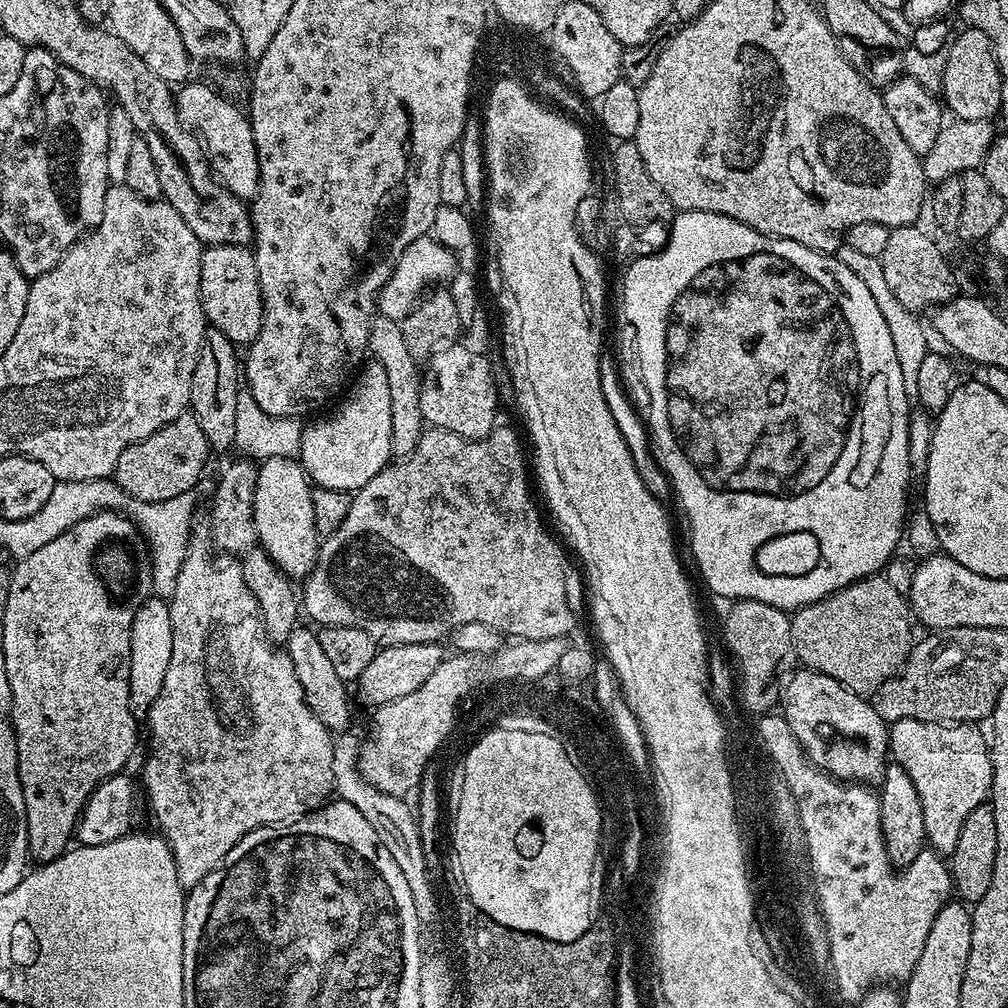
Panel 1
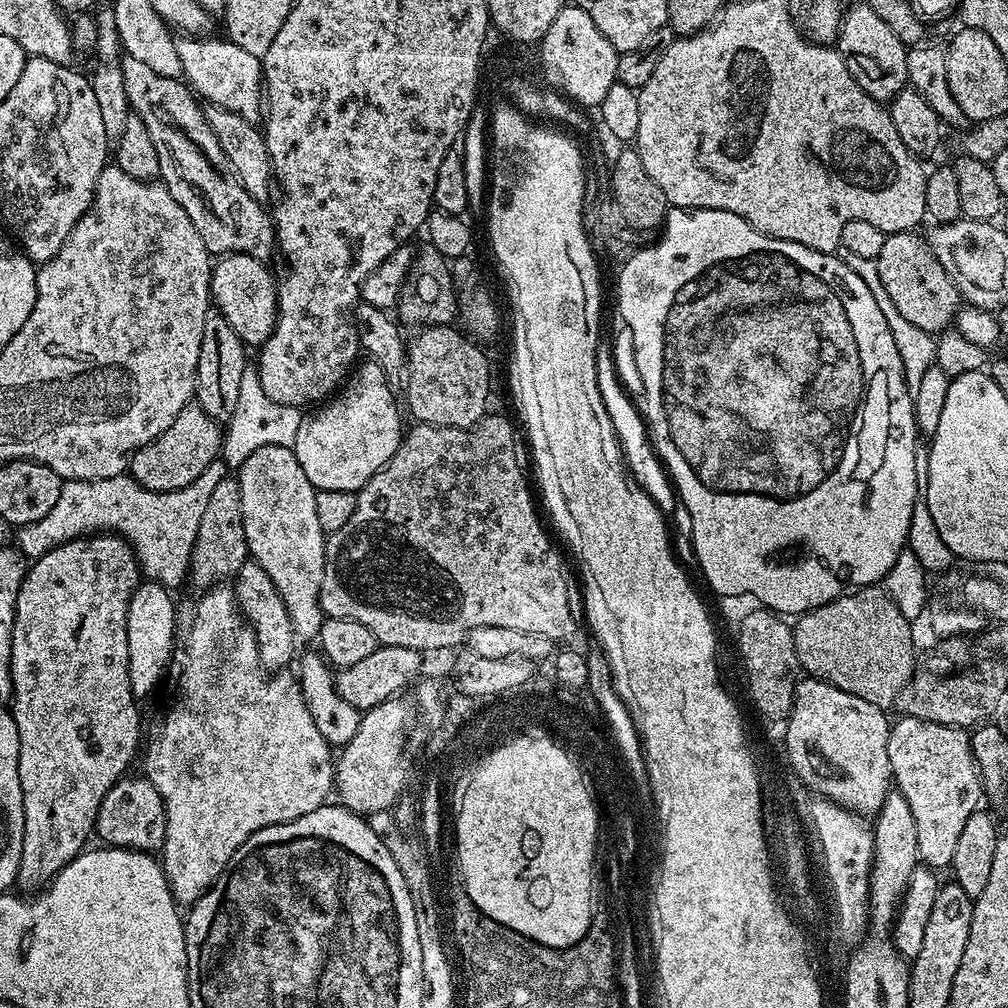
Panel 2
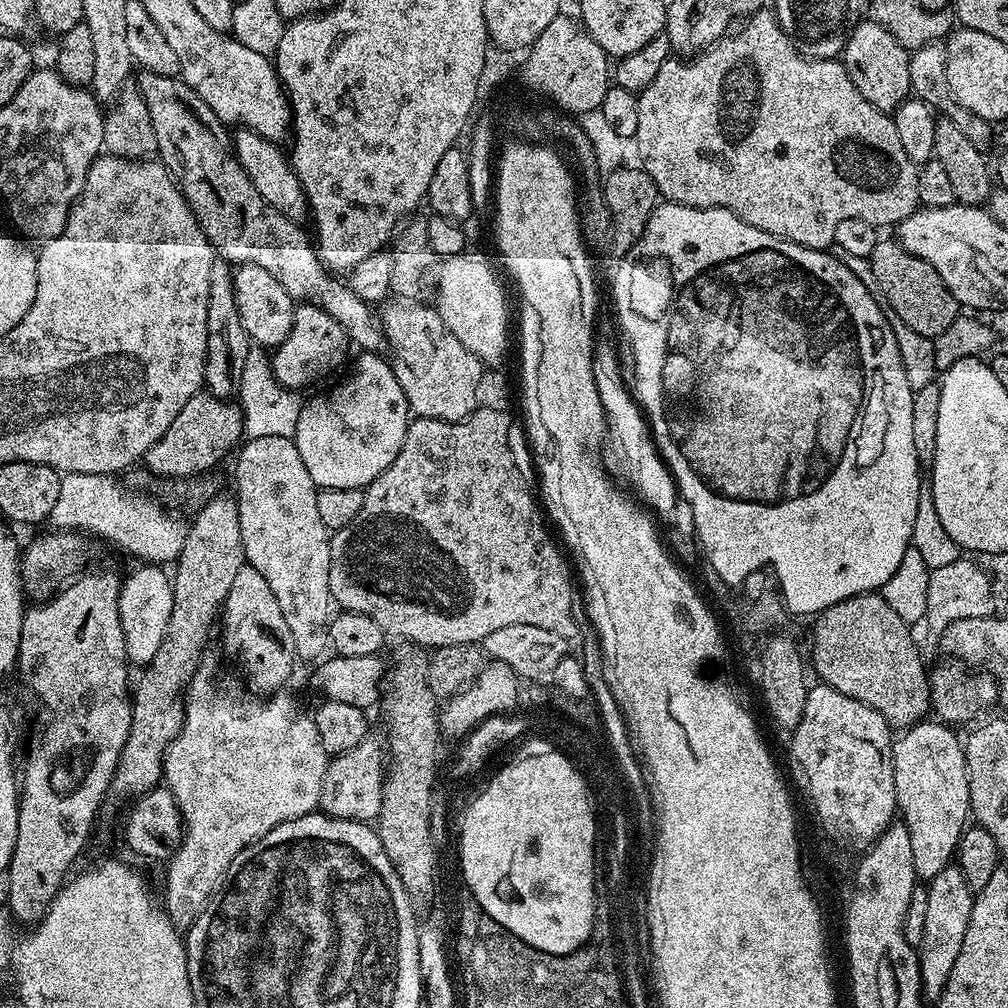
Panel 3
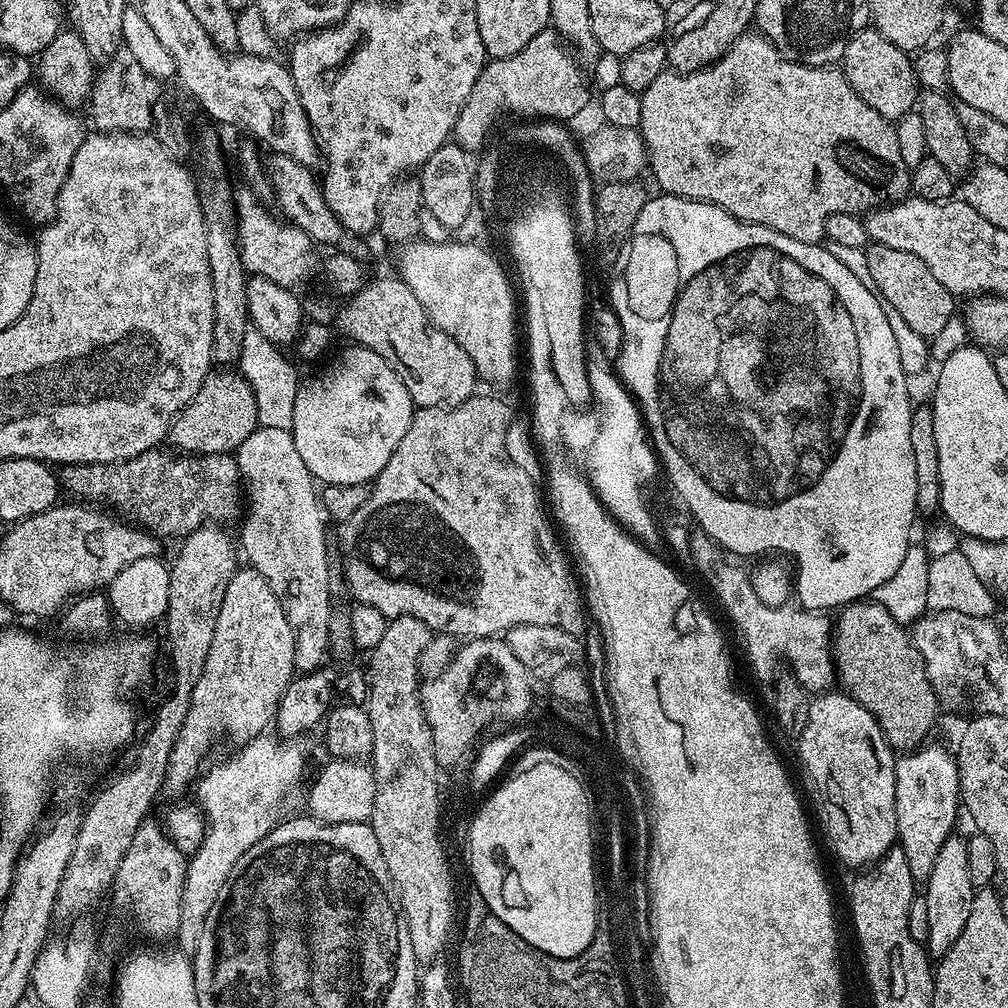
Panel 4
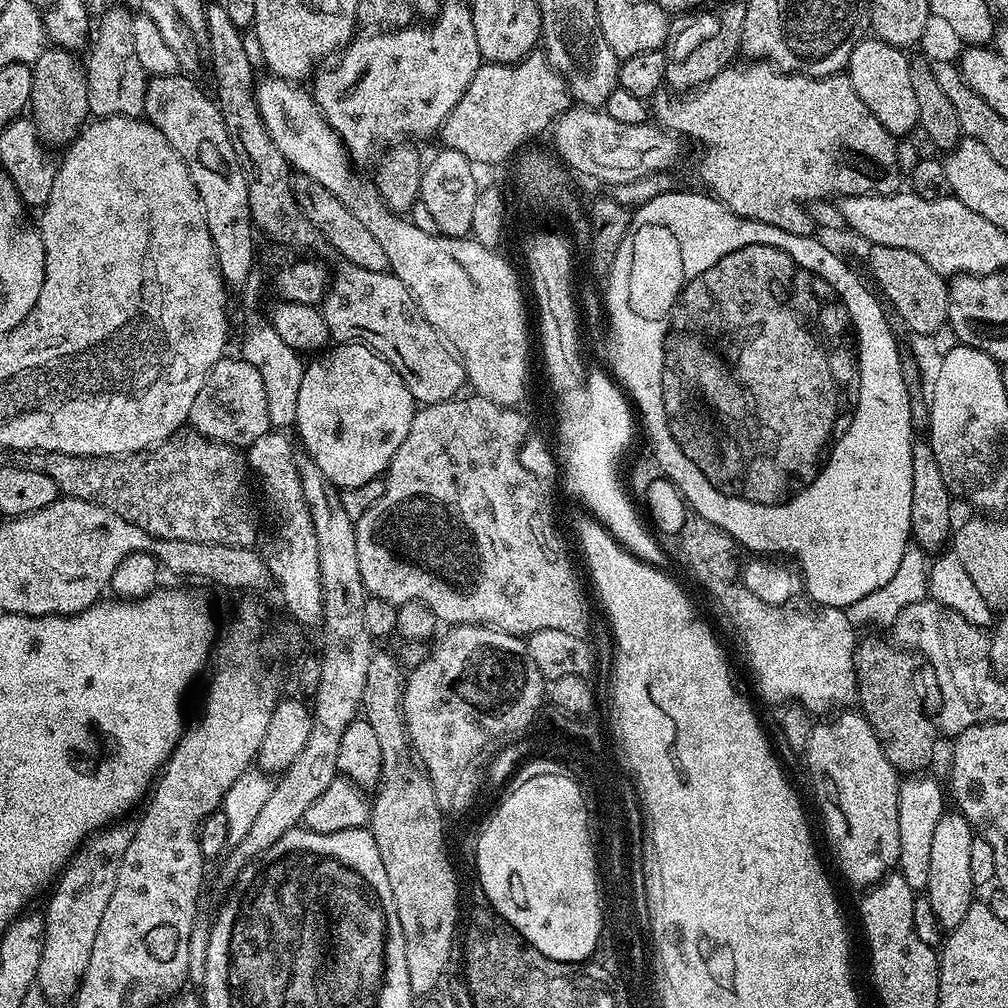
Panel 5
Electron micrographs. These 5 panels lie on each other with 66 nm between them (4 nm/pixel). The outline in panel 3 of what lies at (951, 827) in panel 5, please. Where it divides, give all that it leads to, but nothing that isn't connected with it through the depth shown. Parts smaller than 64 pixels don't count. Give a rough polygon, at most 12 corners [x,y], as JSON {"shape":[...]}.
{"shape":[[959,866],[927,881],[918,946],[925,1001],[934,1002],[966,926],[974,893]]}

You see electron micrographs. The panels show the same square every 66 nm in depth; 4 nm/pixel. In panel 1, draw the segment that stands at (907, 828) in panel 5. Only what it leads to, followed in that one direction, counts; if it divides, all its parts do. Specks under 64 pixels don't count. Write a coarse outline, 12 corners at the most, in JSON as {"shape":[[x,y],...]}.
{"shape":[[893,720],[891,759],[922,802],[926,844],[951,854],[992,790],[975,723]]}

